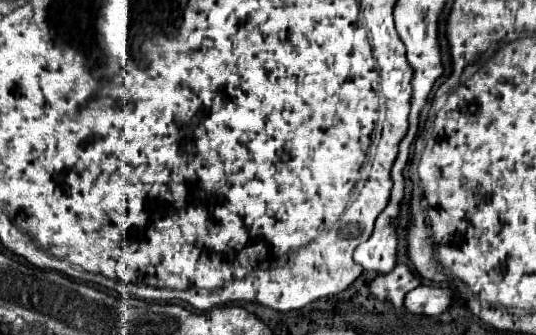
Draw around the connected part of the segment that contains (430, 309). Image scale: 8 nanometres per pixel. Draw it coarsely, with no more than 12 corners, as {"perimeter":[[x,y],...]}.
{"perimeter":[[419,285],[405,297],[411,313],[441,315],[453,305],[449,287]]}

